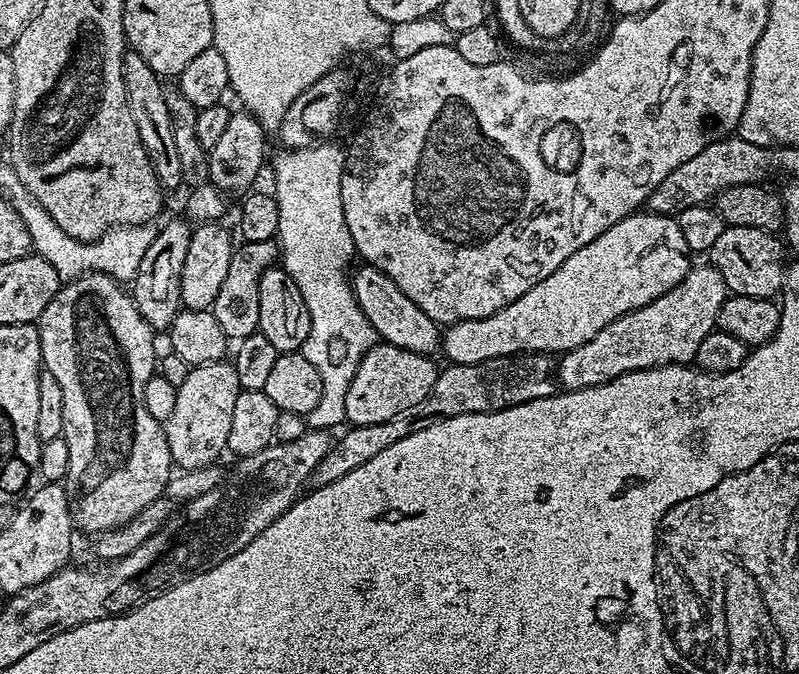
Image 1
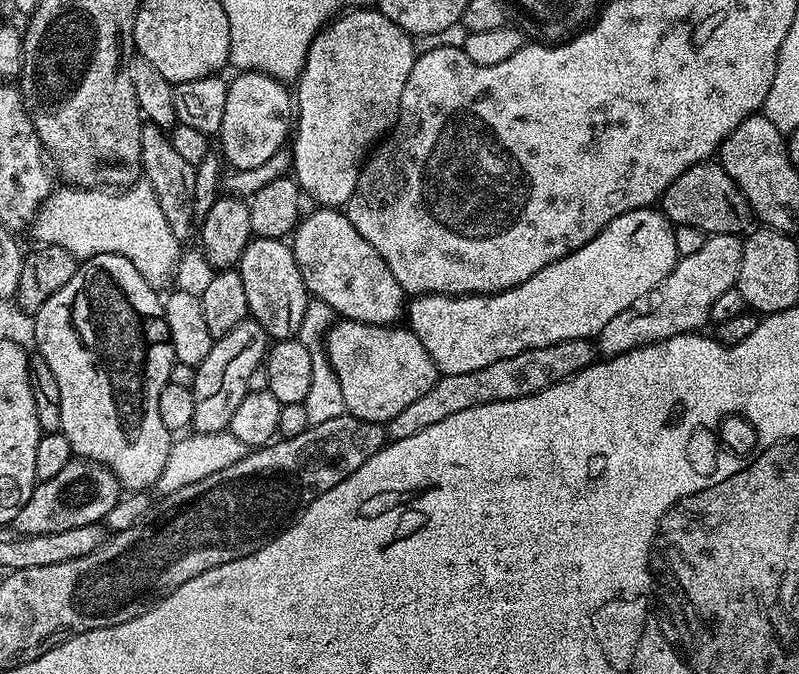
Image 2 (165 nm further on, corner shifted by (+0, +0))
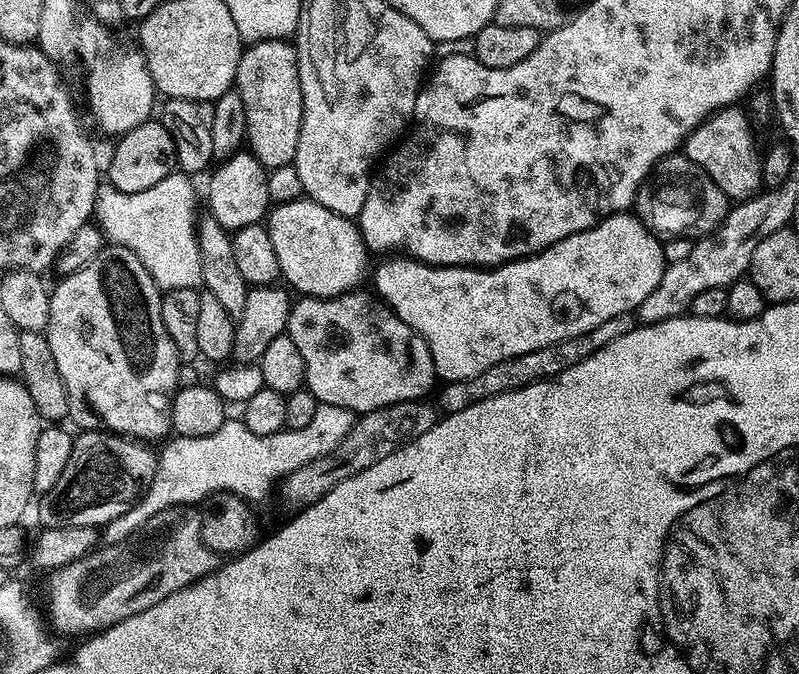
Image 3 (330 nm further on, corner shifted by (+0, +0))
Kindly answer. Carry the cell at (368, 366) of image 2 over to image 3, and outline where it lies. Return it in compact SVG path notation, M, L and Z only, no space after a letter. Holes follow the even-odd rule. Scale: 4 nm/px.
M353 290L344 292L340 296L300 296L295 301L288 315L288 326L286 334L290 338L294 338L294 346L298 346L299 352L302 353L302 362L306 362L306 374L304 375L304 383L309 392L314 394L314 398L321 404L329 404L330 406L342 406L346 410L350 410L354 414L363 414L373 412L379 408L386 406L394 406L398 402L410 402L411 400L423 400L429 394L432 383L437 383L438 377L434 370L434 362L430 358L430 350L426 346L424 339L415 332L410 326L406 326L406 322L402 322L402 318L398 318L392 313L391 308L383 303L379 296L371 291Z

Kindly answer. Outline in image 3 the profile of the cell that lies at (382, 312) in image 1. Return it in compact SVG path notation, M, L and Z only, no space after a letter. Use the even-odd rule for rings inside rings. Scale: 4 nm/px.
M301 198L275 205L266 217L266 227L270 234L270 242L274 245L274 254L278 257L283 283L293 293L300 296L340 296L344 292L359 289L363 285L360 283L363 282L364 275L367 272L369 275L370 253L355 219L335 213L334 210L326 210L326 206L313 200Z

